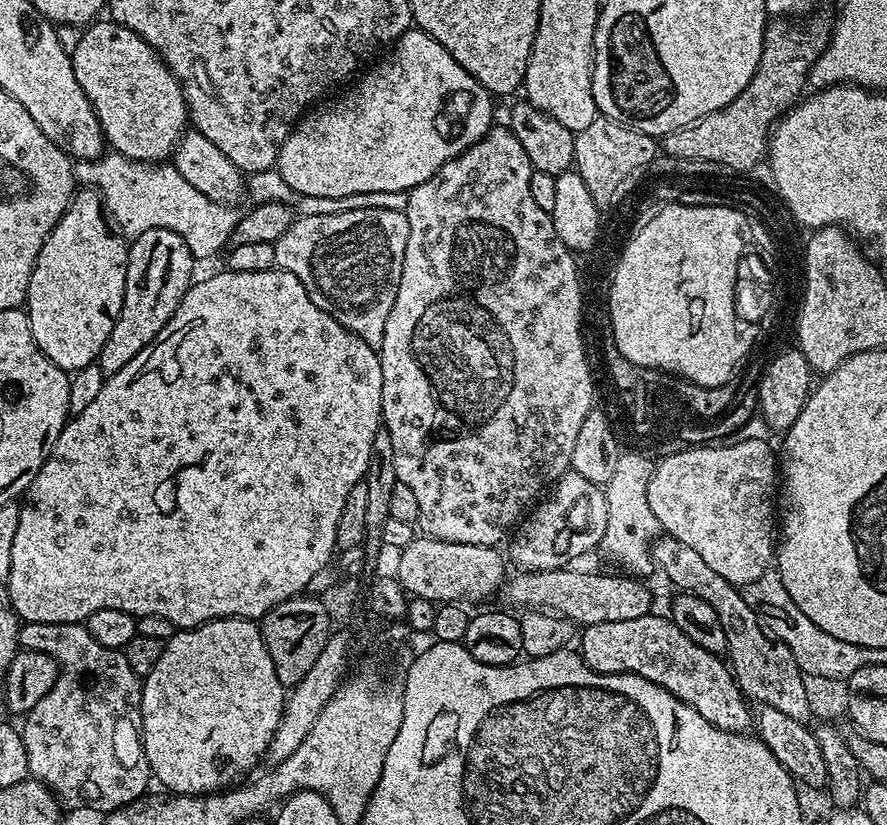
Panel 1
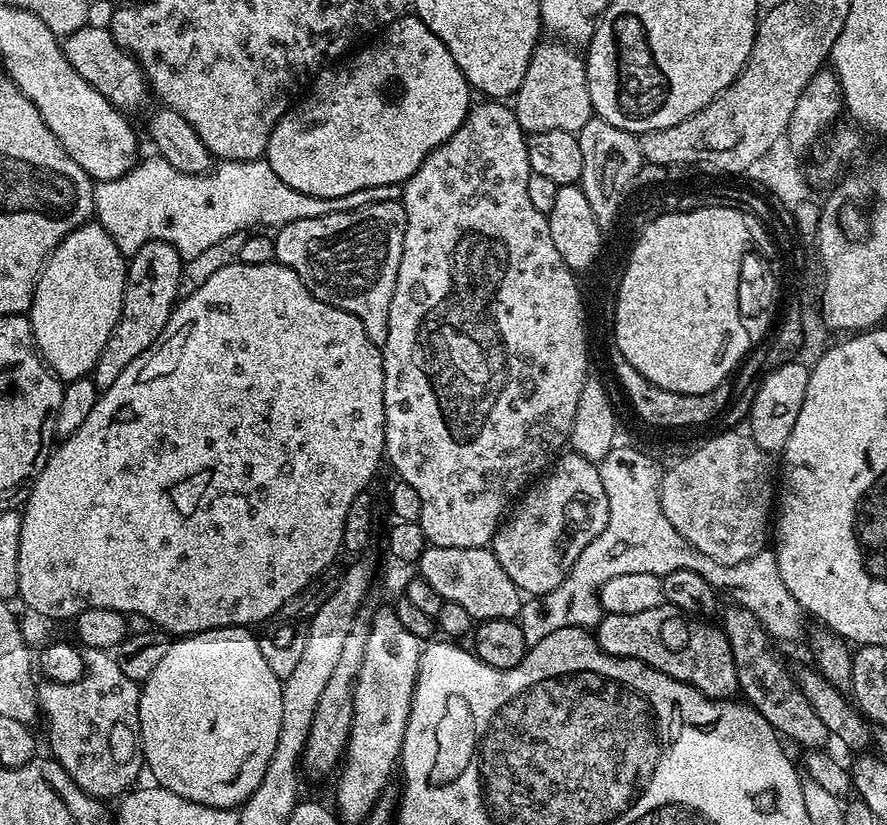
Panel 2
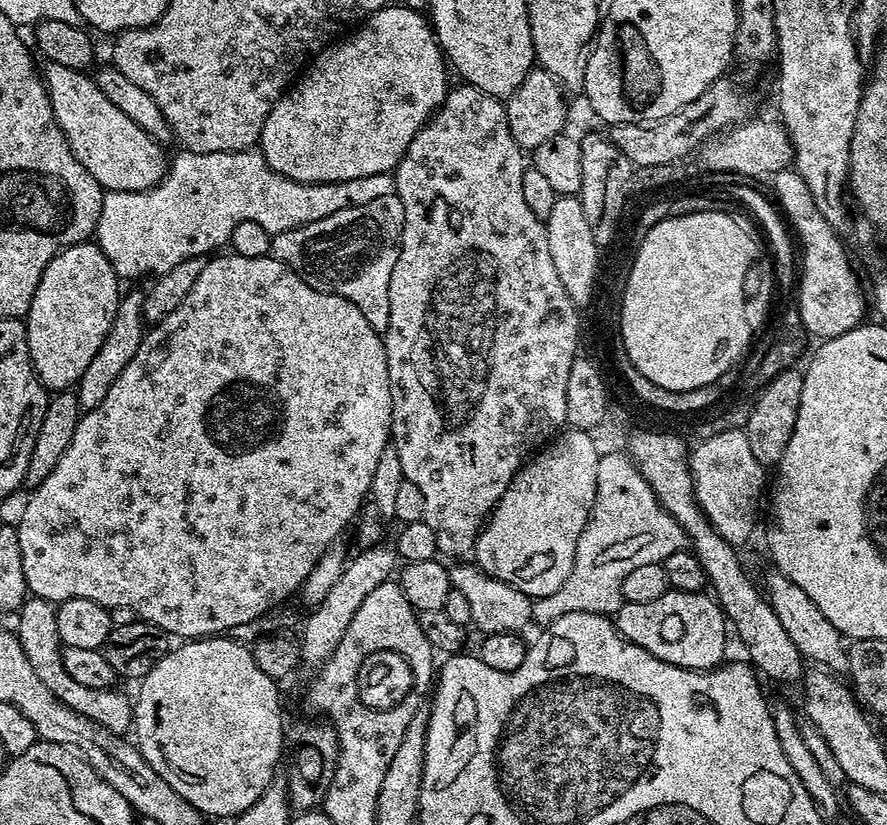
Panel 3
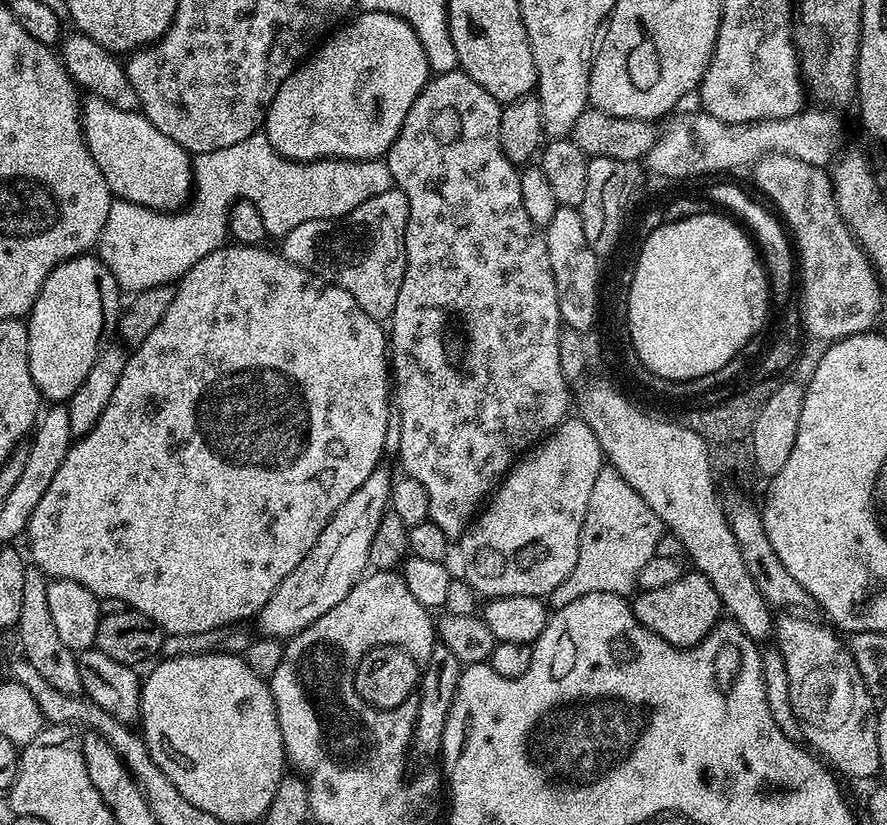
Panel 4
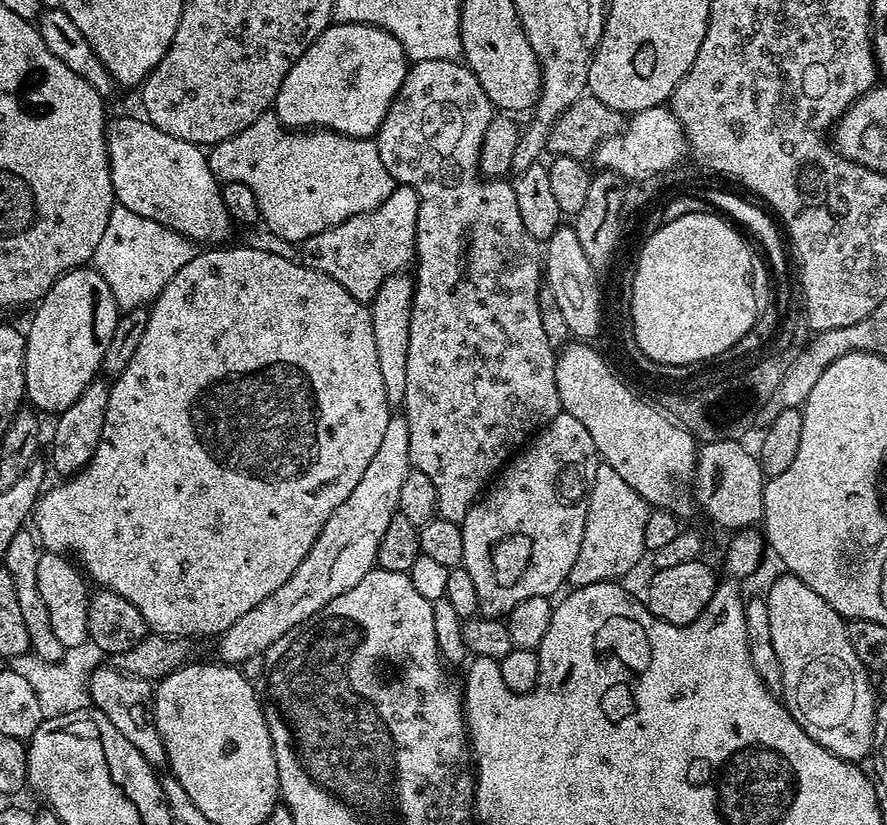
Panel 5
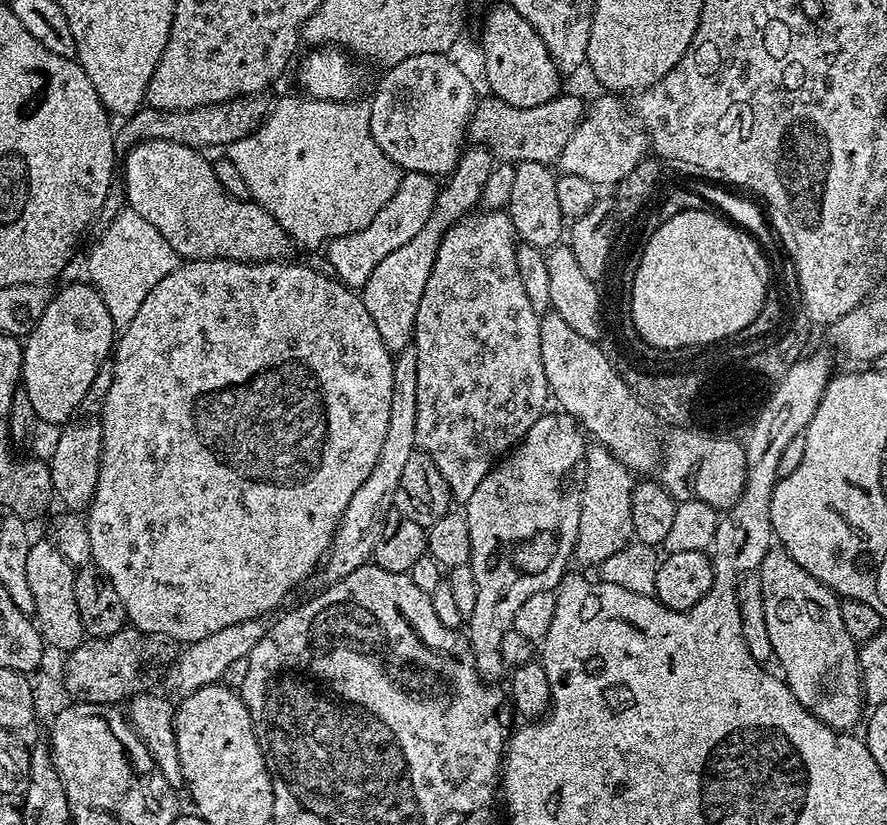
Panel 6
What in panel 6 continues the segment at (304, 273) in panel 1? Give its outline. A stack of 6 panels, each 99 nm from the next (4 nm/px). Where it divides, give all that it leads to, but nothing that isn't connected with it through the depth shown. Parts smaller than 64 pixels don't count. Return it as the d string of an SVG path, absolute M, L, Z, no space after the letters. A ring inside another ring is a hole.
M404 172L398 190L394 190L394 198L390 198L390 202L386 202L386 206L382 206L382 210L374 214L374 222L370 222L370 226L362 226L362 230L354 234L342 234L328 241L326 253L328 252L328 264L332 267L331 275L353 290L362 289L374 268L388 254L405 245L418 230L422 230L426 218L430 218L430 210L434 210L437 191L438 184L433 177Z

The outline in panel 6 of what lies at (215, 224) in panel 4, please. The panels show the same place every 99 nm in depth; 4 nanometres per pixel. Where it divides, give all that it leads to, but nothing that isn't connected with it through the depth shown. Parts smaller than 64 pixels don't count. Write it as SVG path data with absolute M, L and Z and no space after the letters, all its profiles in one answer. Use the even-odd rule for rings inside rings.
M307 94L299 95L284 96L276 105L273 103L270 115L259 128L253 130L246 138L238 138L233 144L227 145L226 159L234 162L235 168L242 174L248 187L249 197L275 218L278 226L282 226L282 230L286 230L286 234L292 241L299 247L301 244L304 248L323 249L328 241L338 238L342 234L354 234L358 230L362 230L362 226L370 226L370 222L374 222L374 214L378 214L378 210L382 210L382 206L386 206L386 202L390 202L390 198L394 198L394 190L398 190L400 185L402 169L394 162L390 162L390 158L386 158L386 154L382 154L378 142L374 142L374 138L370 134L369 105L367 103L356 104L357 102L347 100L313 100ZM125 207L116 213L113 220L107 221L100 241L92 248L88 256L88 276L93 288L106 302L106 310L110 310L110 318L117 329L123 330L134 314L142 306L146 294L166 278L166 274L174 271L178 263L176 251L138 214L133 208Z

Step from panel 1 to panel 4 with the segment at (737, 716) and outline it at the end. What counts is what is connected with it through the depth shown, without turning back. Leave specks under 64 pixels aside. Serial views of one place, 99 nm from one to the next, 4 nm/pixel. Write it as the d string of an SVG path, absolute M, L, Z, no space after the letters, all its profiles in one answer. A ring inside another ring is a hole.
M695 570L685 571L675 582L669 582L658 590L637 591L635 596L636 600L633 599L631 605L638 622L676 648L692 648L702 642L722 616L720 599L718 594L714 594L714 586L710 586L704 575Z

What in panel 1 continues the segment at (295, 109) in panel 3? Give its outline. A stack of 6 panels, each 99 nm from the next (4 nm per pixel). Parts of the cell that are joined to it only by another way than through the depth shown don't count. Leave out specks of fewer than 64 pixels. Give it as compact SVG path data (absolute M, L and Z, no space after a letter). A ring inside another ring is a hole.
M415 26L401 34L390 51L381 55L355 83L336 95L305 111L280 148L276 168L286 186L301 196L346 198L371 192L408 192L429 180L446 162L477 144L494 124L493 97L454 62L442 42Z

